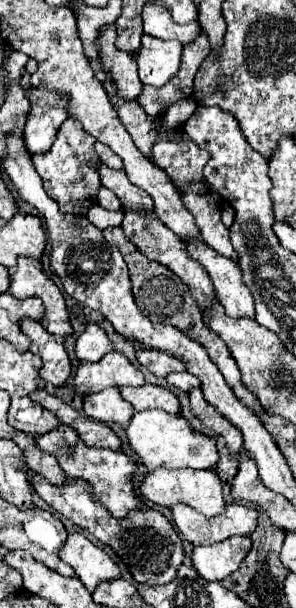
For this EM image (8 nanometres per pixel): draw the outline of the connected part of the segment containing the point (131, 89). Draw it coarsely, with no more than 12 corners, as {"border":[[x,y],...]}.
{"border":[[129,52],[105,54],[103,66],[115,78],[119,96],[135,100],[143,84]]}

